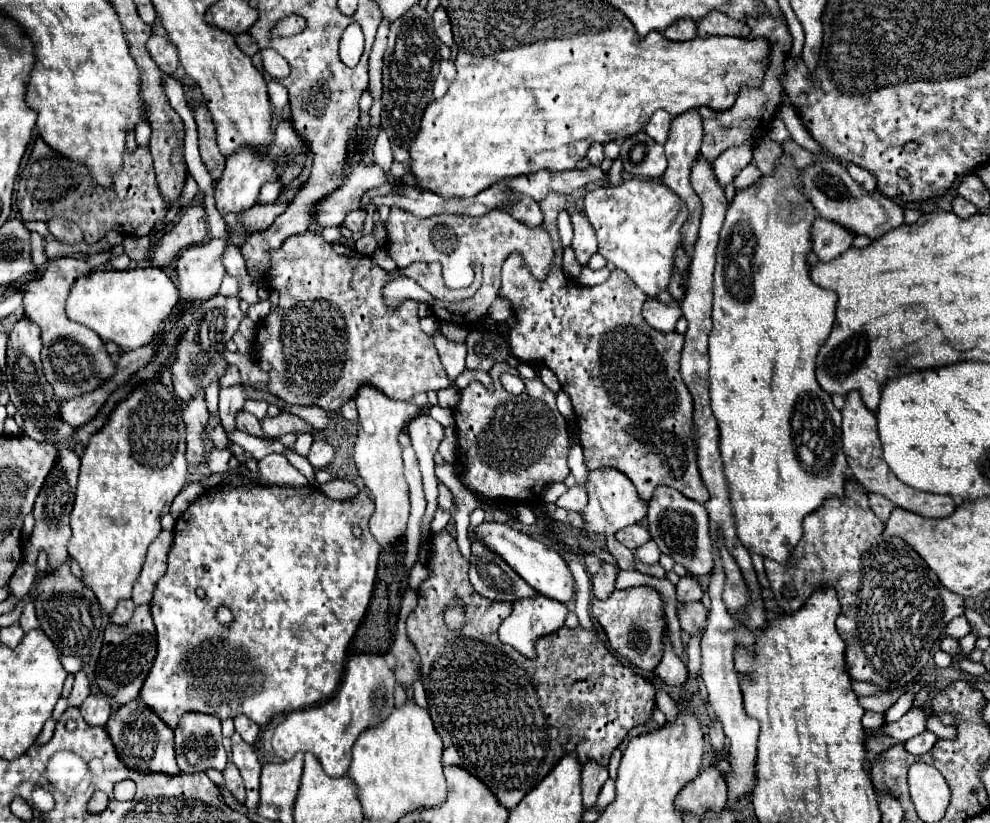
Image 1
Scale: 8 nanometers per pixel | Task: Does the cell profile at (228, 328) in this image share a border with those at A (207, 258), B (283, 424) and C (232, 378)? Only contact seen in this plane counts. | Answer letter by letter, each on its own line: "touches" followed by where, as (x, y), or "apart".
A: touches (206, 300)
B: apart
C: touches (224, 373)

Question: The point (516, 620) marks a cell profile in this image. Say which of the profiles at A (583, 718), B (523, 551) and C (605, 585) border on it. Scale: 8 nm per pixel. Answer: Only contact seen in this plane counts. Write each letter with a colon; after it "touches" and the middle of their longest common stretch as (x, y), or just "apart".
A: touches (515, 648)
B: touches (553, 598)
C: apart

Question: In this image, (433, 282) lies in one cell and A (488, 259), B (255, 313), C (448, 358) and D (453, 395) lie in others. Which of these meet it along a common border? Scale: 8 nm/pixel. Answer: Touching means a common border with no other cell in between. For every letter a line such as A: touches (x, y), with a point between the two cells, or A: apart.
A: touches (446, 283)
B: touches (264, 318)
C: touches (440, 360)
D: touches (445, 388)

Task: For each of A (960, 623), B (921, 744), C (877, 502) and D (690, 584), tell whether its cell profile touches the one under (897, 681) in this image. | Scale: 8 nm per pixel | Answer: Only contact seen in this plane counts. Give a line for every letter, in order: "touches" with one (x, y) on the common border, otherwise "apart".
A: touches (949, 622)
B: apart
C: touches (873, 511)
D: apart

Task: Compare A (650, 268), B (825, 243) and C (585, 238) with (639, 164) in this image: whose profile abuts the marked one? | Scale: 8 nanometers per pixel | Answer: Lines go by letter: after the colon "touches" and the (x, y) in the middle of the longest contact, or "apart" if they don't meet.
A: touches (643, 176)
B: apart
C: apart

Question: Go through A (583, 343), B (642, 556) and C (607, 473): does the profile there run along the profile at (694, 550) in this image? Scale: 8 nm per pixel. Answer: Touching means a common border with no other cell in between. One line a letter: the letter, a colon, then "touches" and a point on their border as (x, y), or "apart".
A: touches (677, 490)
B: touches (656, 544)
C: touches (647, 509)

